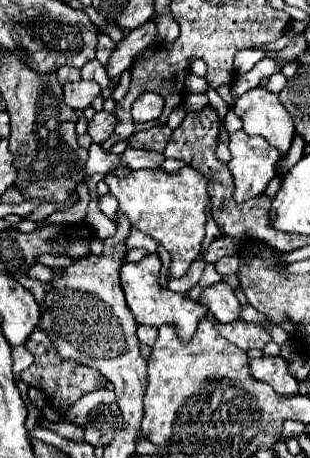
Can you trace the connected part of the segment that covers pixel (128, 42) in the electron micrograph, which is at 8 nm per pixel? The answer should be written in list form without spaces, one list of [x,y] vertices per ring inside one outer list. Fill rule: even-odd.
[[[149,20],[149,22],[145,22],[143,26],[131,30],[131,32],[129,32],[129,34],[115,46],[115,50],[113,50],[111,56],[109,56],[109,64],[107,64],[109,78],[115,80],[115,82],[113,82],[111,88],[105,88],[105,90],[101,92],[105,98],[109,98],[109,94],[111,94],[113,88],[117,86],[119,76],[121,76],[125,70],[131,68],[135,56],[137,56],[139,52],[143,52],[155,38],[157,38],[155,22]]]

